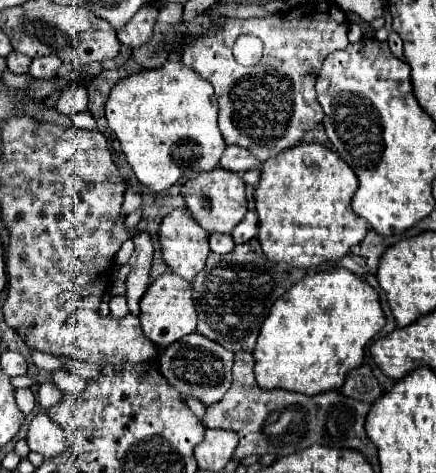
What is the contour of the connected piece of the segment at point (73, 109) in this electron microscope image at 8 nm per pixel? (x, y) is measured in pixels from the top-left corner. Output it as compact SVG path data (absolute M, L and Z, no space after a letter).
M73 85L73 87L63 91L55 109L59 113L65 113L65 115L75 115L79 111L87 111L87 105L89 105L87 89L83 89L81 85Z

